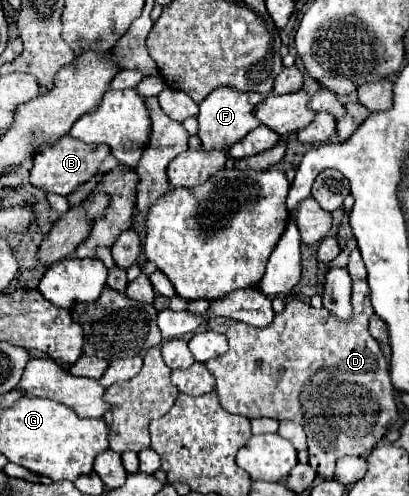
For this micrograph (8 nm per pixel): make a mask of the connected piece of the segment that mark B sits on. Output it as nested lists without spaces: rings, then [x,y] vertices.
[[[67,134],[67,136],[63,136],[63,140],[57,140],[55,144],[43,144],[43,148],[39,150],[39,156],[35,156],[35,160],[33,160],[31,184],[41,190],[47,190],[47,192],[67,196],[77,186],[81,186],[89,178],[93,178],[99,172],[99,166],[107,156],[109,156],[109,148],[105,144],[91,146],[91,144],[75,140],[73,136]]]

